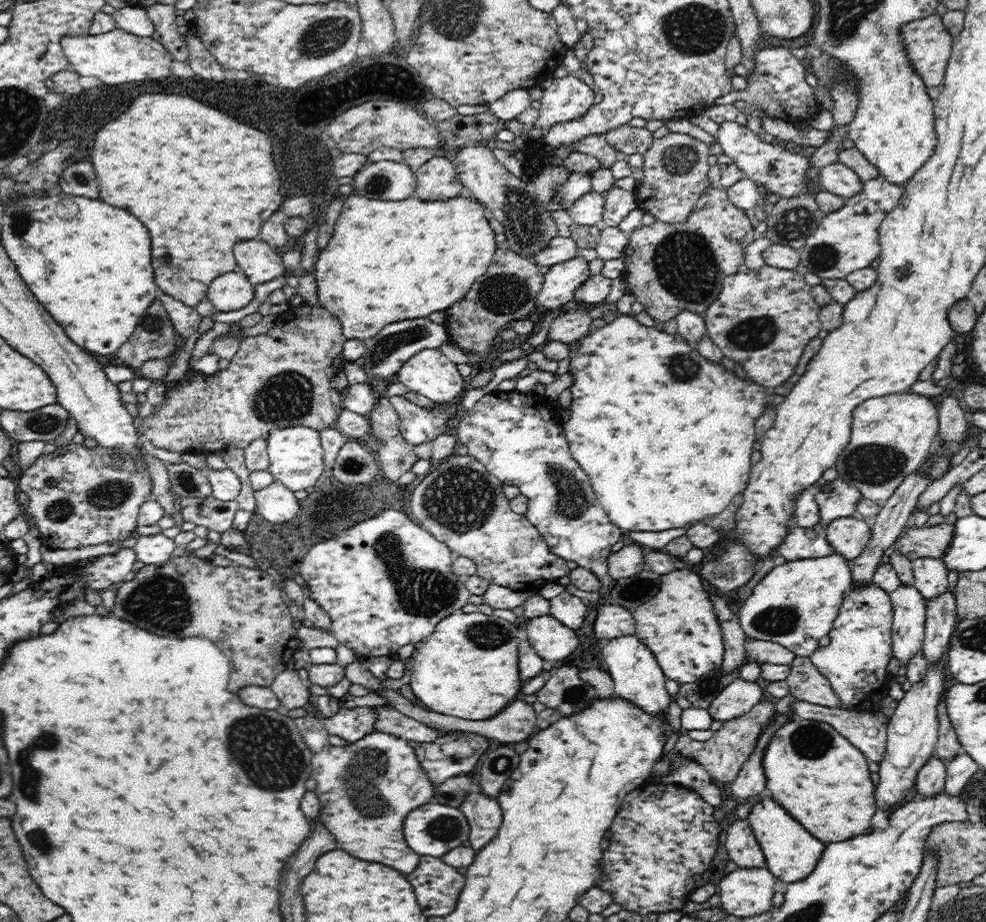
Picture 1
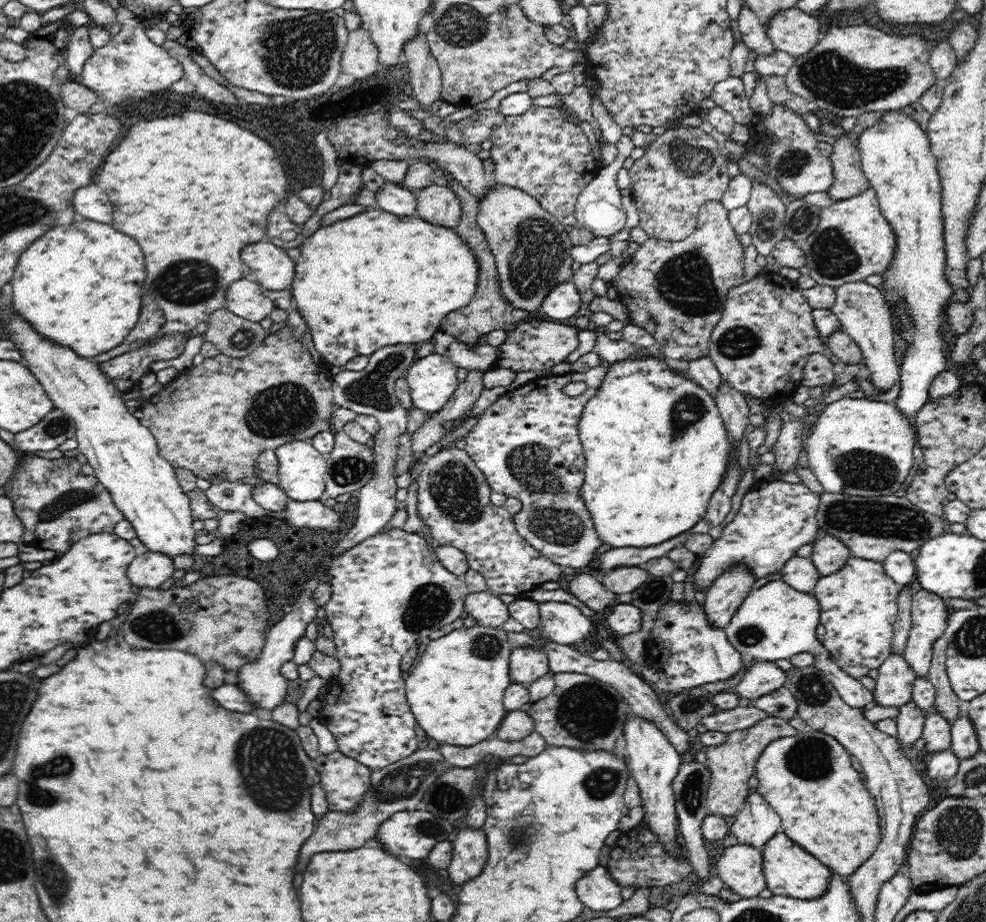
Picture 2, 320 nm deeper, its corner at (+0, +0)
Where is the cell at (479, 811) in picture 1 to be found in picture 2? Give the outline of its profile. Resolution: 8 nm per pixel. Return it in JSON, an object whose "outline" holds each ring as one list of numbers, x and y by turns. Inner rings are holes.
{"outline":[[460,823,457,827,457,837,452,843,452,858,446,870,450,882,456,887,476,878,484,870,488,845,483,829,468,829]]}

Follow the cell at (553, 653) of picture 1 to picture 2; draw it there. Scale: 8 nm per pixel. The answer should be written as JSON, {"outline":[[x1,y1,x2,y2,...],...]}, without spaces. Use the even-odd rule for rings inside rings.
{"outline":[[513,648,508,660,510,682,526,688,548,672,548,658,533,648]]}

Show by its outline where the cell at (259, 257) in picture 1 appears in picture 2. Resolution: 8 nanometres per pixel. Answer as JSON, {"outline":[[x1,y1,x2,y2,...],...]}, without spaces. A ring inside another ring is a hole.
{"outline":[[256,242,242,250,242,260,251,270,251,278,267,290,290,290,295,277,295,262,290,259,286,249,271,242]]}

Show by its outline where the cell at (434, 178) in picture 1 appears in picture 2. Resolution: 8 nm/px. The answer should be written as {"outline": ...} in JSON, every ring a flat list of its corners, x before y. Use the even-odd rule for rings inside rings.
{"outline":[[440,180,434,185,413,190,417,198,414,216,434,225,454,230,461,219,458,197]]}

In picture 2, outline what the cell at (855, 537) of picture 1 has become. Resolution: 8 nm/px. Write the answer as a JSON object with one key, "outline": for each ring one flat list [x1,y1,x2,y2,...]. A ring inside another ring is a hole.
{"outline":[[828,535,813,544,810,556,820,577,835,574,850,558,850,550,838,538]]}

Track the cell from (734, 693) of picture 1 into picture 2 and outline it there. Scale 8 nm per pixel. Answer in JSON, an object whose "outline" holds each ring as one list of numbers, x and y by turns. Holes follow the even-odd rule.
{"outline":[[755,661,744,672,736,688,742,698,754,700,784,687,787,676,788,671,778,667,775,662]]}

